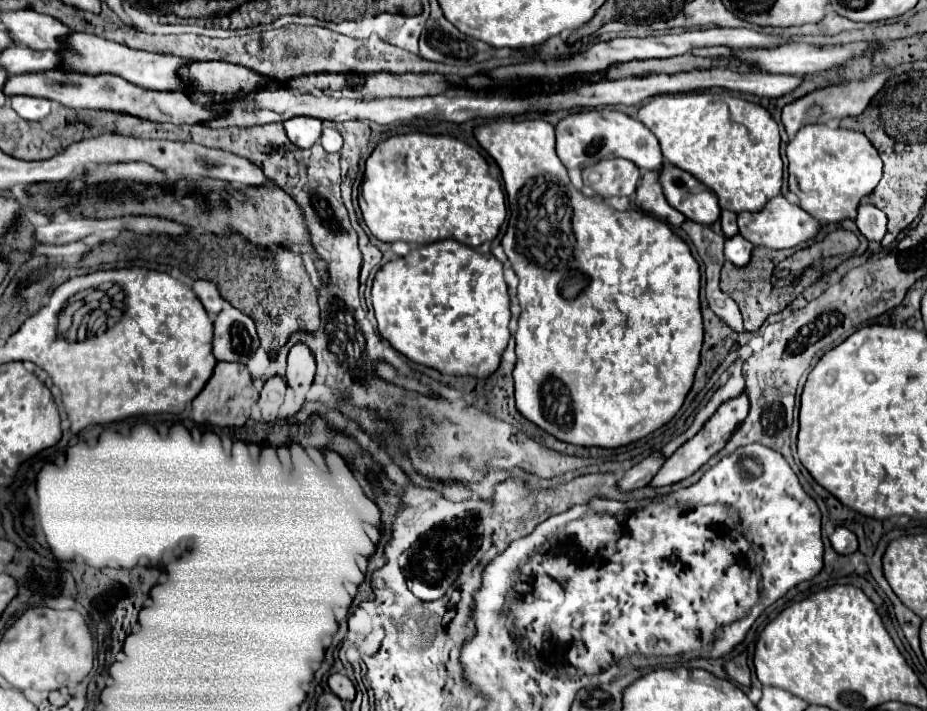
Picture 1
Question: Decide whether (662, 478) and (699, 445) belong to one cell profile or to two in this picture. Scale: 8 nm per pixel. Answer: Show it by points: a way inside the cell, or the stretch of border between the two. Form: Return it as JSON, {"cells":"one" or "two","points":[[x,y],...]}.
{"cells":"one","points":[[682,461]]}

